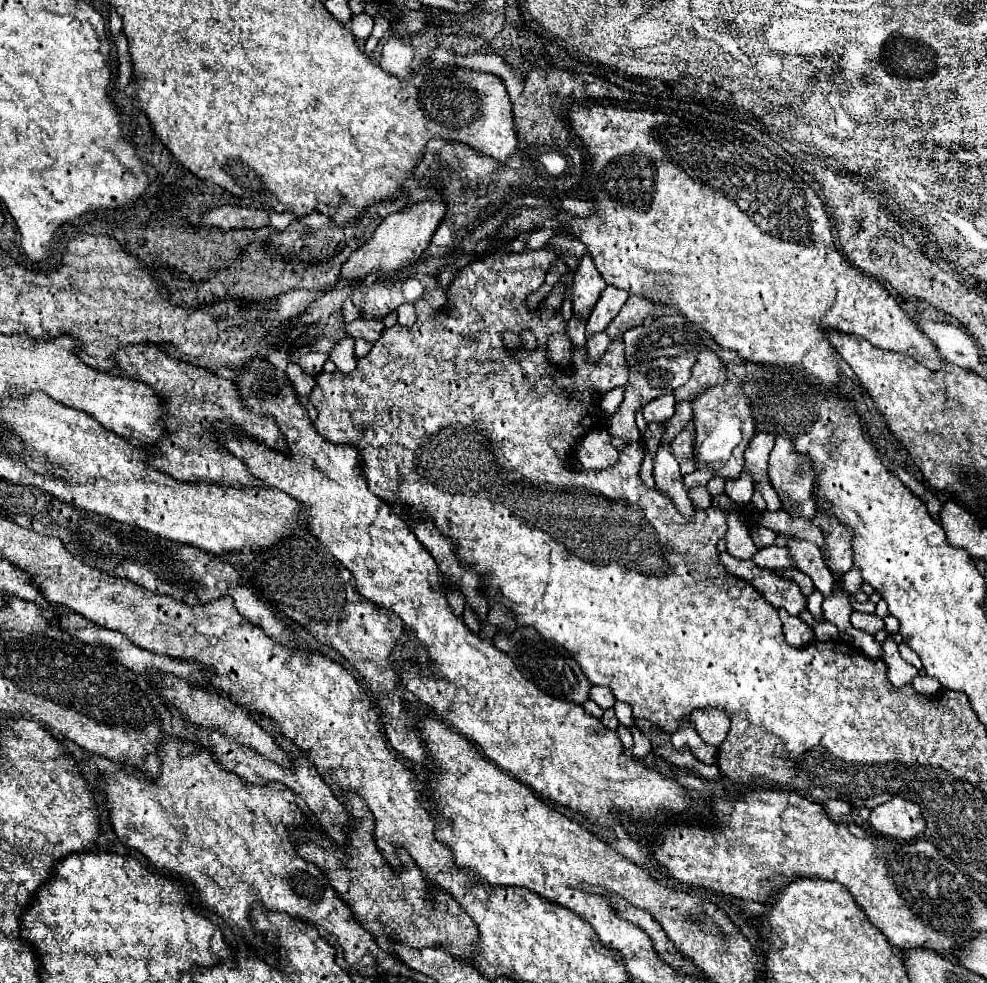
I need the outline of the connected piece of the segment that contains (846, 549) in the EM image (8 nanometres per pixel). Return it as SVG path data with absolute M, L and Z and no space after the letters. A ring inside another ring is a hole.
M816 514L814 524L822 530L824 540L826 540L824 562L828 570L834 576L846 574L852 568L852 550L850 550L852 532L848 532L848 528L844 528L842 524L836 524L836 520L832 520L826 514Z

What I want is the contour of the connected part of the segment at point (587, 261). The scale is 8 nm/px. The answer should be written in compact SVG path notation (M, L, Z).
M586 254L578 264L578 270L574 272L572 290L570 290L574 316L578 316L580 320L588 320L604 288L606 288L604 278L598 276L596 266L592 264L592 258Z

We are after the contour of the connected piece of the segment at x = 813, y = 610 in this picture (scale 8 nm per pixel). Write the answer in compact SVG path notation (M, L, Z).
M814 590L812 594L810 594L810 604L808 604L808 608L810 608L810 614L816 618L816 620L824 620L824 616L822 616L822 612L820 612L820 606L822 606L822 594L818 592L818 590Z

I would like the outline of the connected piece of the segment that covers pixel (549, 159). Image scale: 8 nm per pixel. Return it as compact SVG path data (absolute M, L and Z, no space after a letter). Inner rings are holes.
M560 152L540 154L540 162L544 164L546 172L552 174L552 176L560 176L560 174L564 174L566 168L568 168L568 162L566 162L566 158L564 158Z

